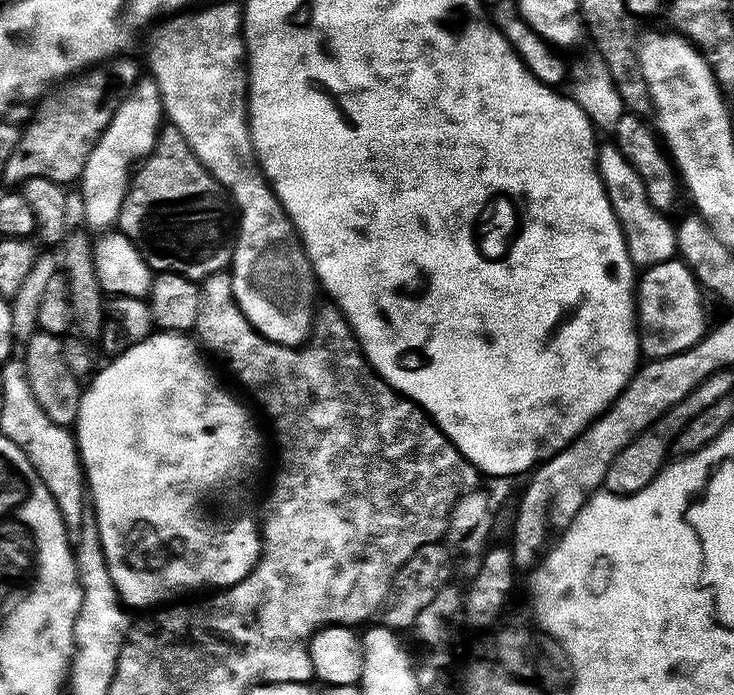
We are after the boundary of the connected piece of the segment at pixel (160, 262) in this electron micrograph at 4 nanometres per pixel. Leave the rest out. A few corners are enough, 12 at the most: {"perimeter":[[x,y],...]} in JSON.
{"perimeter":[[160,128],[118,228],[153,273],[195,240],[213,269],[236,249],[238,213],[181,132]]}

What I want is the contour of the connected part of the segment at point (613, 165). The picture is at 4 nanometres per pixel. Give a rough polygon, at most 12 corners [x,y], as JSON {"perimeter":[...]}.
{"perimeter":[[615,143],[596,170],[633,265],[673,259],[677,225]]}

